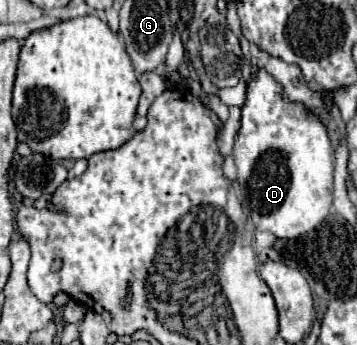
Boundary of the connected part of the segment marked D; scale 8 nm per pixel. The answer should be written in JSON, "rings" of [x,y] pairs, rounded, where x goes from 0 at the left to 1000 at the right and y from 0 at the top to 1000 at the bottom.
{"rings":[[[723,203],[695,238],[689,301],[678,307],[678,371],[661,394],[655,458],[667,487],[667,545],[700,586],[700,632],[723,667],[812,696],[880,667],[930,597],[936,446],[913,365],[885,336],[863,336],[846,301],[796,296],[784,243]]]}

